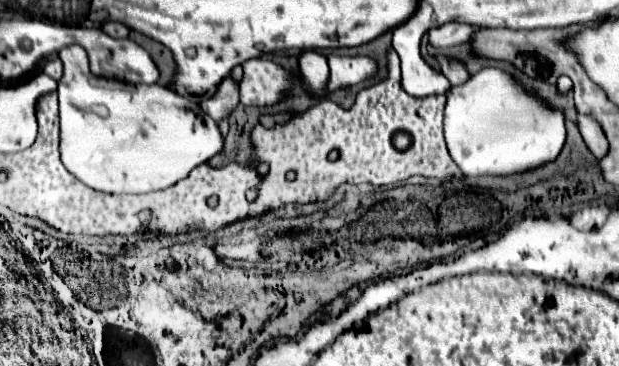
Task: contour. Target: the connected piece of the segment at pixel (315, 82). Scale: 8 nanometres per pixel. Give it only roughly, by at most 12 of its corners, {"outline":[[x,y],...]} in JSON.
{"outline":[[305,51],[299,59],[307,85],[321,95],[329,77],[325,55]]}

